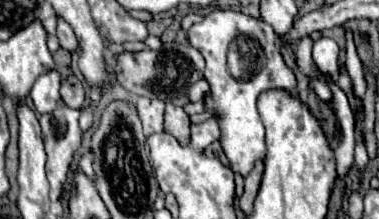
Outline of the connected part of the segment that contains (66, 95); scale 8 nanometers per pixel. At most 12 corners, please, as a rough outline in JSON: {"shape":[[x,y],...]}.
{"shape":[[75,74],[63,80],[61,100],[71,108],[81,108],[85,88]]}

